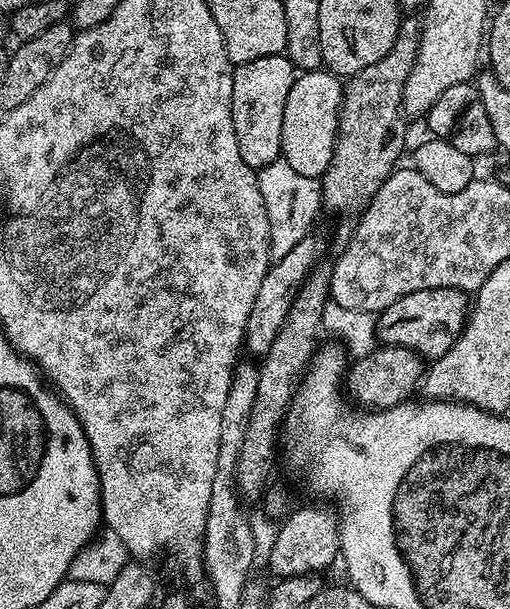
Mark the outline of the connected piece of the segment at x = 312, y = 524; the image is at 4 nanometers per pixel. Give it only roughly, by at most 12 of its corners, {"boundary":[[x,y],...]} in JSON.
{"boundary":[[325,507],[290,510],[269,547],[277,579],[338,562],[339,519]]}

